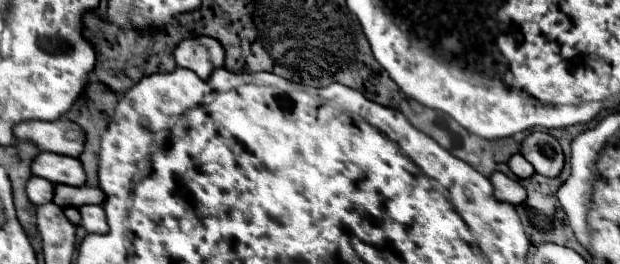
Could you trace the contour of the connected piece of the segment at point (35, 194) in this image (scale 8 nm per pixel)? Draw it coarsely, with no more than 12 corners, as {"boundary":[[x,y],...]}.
{"boundary":[[32,176],[26,184],[26,194],[32,204],[52,200],[54,184]]}

